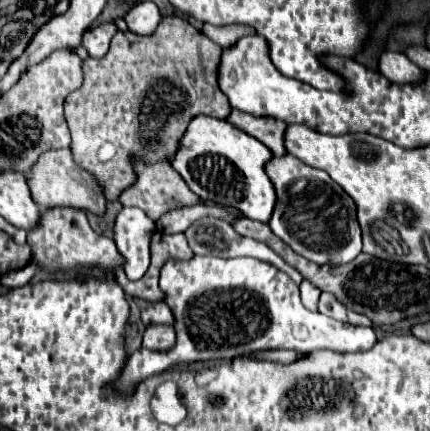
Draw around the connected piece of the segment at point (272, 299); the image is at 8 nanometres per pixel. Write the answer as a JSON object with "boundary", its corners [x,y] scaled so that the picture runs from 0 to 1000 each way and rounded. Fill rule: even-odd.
{"boundary":[[[453,594],[444,603],[388,603],[370,636],[379,701],[407,733],[412,794],[388,817],[323,807],[300,831],[272,896],[291,910],[370,863],[407,849],[481,835],[537,835],[607,812],[774,812],[774,817],[844,817],[858,812],[877,780],[867,761],[816,756],[784,747],[742,724],[723,724],[700,705],[691,659],[653,626],[593,599],[500,599]]]}

